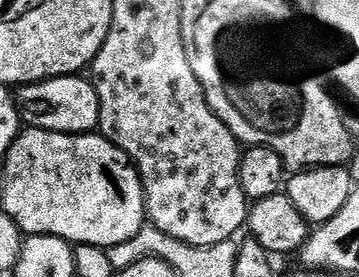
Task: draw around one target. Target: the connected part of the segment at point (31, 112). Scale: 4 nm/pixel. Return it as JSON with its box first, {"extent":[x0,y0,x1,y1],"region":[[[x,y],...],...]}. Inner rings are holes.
{"extent":[17,74,99,133],"region":[[[79,74],[58,76],[52,80],[42,80],[39,84],[22,85],[17,92],[20,121],[32,128],[44,128],[50,132],[94,133],[99,127],[99,99],[94,83],[83,78]]]}

